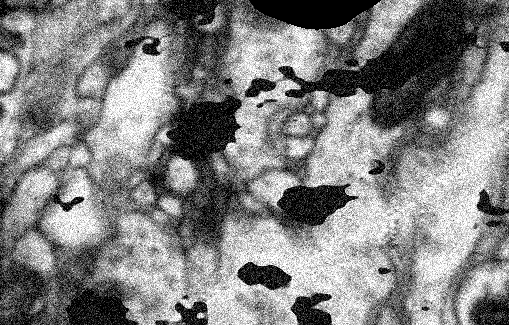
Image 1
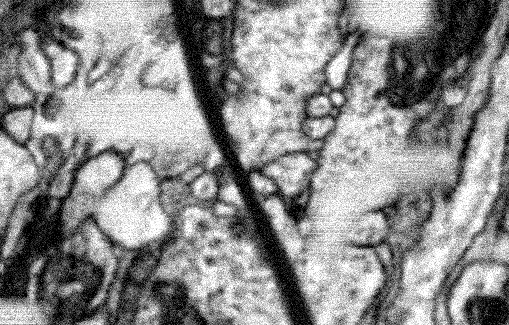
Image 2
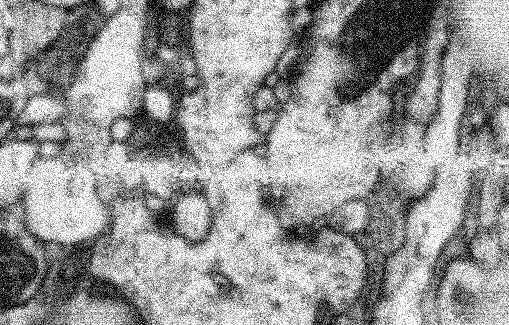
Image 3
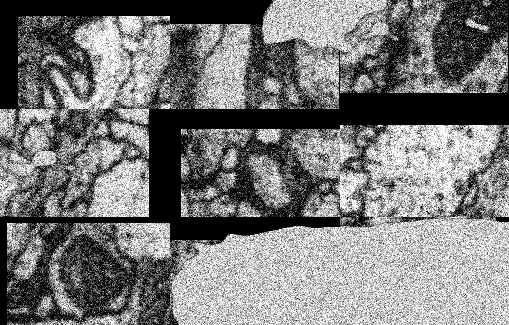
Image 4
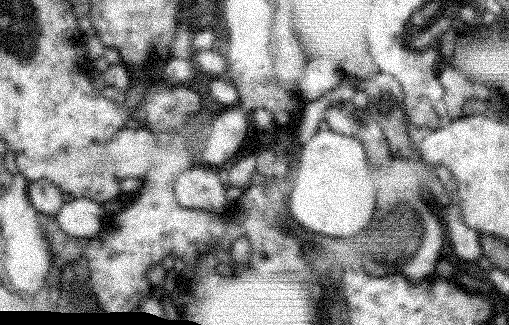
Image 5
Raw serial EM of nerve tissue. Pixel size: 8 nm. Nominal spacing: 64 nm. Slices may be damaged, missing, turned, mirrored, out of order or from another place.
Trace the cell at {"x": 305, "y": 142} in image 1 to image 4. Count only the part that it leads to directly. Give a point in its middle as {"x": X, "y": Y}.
{"x": 364, "y": 135}

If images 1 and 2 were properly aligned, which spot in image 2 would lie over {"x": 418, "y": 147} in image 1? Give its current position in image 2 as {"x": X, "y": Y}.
{"x": 433, "y": 125}

